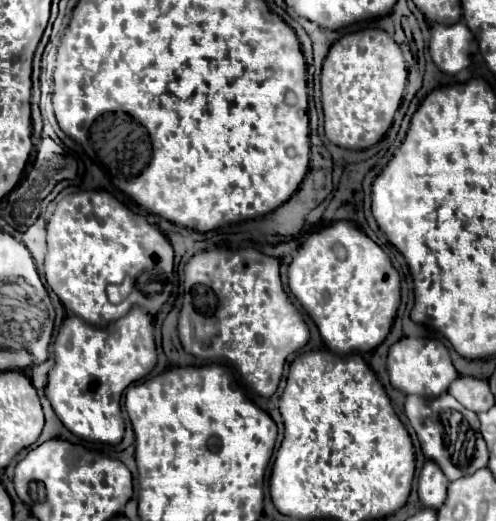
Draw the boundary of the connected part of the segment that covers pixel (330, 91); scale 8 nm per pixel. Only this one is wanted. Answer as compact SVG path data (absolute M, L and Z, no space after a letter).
M380 28L342 36L322 66L322 108L326 138L342 148L364 150L382 140L400 108L406 86L406 62L400 46Z

